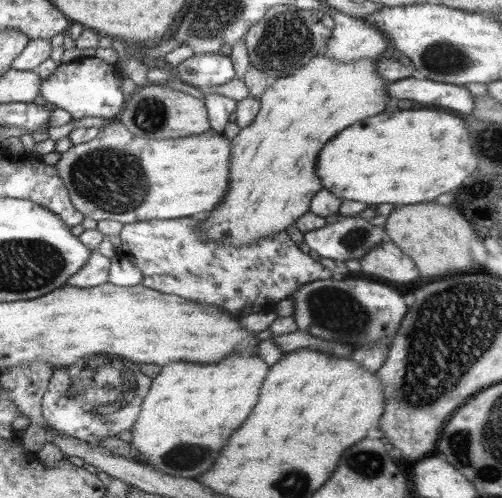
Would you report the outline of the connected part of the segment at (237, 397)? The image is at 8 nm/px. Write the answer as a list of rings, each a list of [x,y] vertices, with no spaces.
[[[231,354],[229,358],[225,358],[225,362],[211,366],[199,366],[187,362],[165,364],[161,374],[153,380],[151,390],[141,405],[137,421],[131,427],[130,444],[139,452],[139,456],[143,456],[133,459],[139,459],[151,469],[168,476],[195,478],[197,474],[203,474],[213,466],[217,454],[227,444],[229,436],[251,414],[253,406],[257,404],[265,376],[267,376],[267,364],[261,358],[241,356],[241,354]]]

